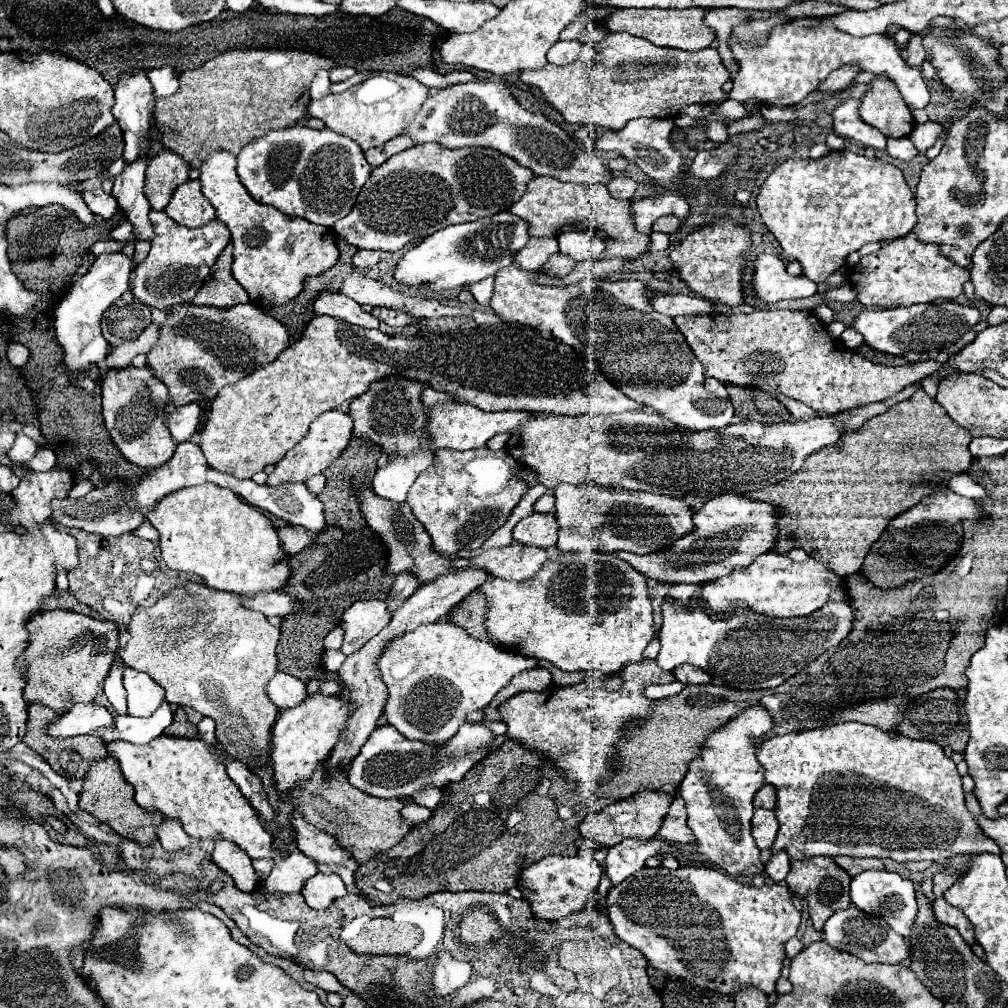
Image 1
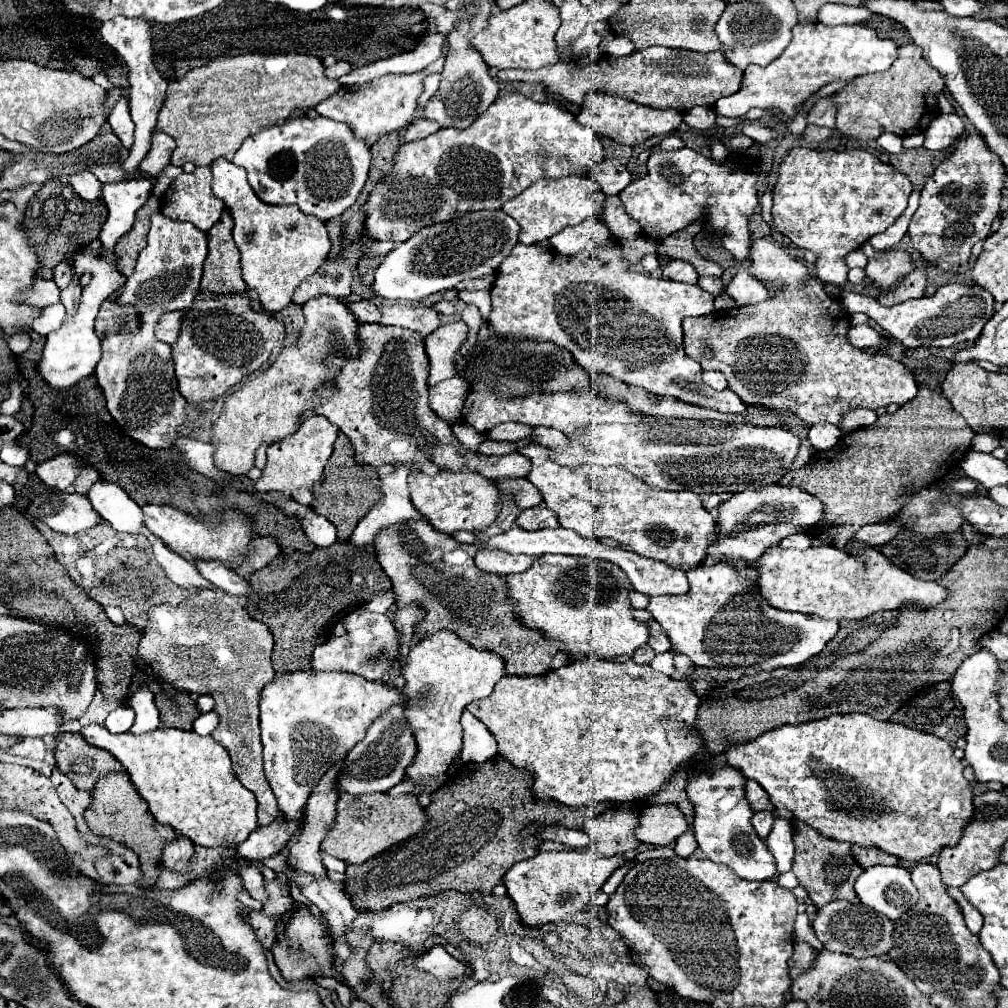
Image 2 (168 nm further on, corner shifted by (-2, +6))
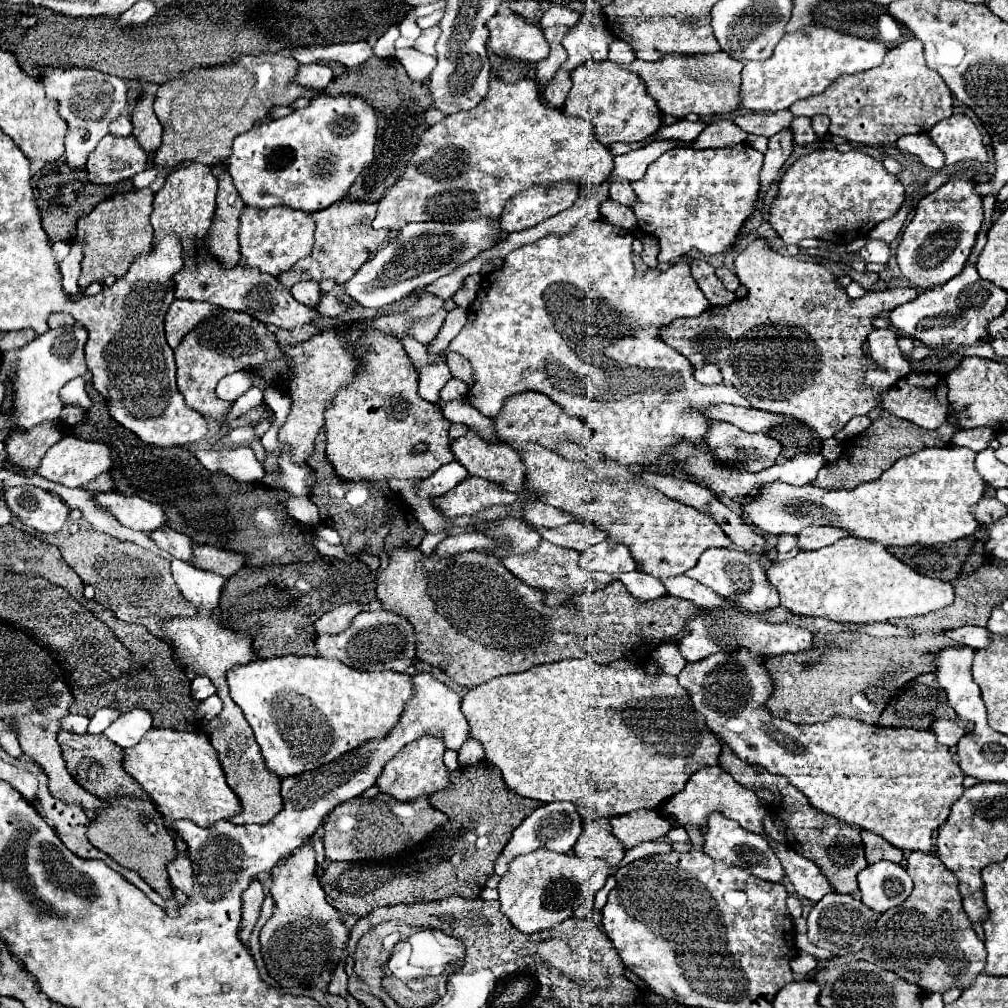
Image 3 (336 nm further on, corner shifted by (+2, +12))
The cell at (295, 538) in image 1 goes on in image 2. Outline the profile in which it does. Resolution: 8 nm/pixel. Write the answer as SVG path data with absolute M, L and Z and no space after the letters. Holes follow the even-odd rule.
M265 535L265 537L257 537L253 541L253 549L247 557L245 563L241 565L229 565L233 571L237 571L239 575L247 577L247 573L253 573L261 567L265 567L267 563L271 563L273 557L277 557L281 553L281 545L271 537L271 535Z

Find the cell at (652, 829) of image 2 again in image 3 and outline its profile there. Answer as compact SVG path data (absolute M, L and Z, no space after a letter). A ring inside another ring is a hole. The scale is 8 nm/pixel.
M637 809L627 815L613 817L609 823L611 833L623 843L625 849L631 849L643 841L657 841L671 829L671 825L659 817L655 809Z

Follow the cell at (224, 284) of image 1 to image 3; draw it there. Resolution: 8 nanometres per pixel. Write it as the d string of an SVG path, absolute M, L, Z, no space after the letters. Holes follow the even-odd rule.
M213 165L211 173L219 181L217 191L217 211L213 225L207 235L207 249L223 263L223 267L231 267L239 263L239 215L243 211L243 201L233 185L231 175L223 165Z

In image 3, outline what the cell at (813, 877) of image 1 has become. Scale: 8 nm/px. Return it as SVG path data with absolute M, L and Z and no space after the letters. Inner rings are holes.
M723 745L723 751L719 755L719 767L725 769L727 773L731 773L733 779L747 789L771 791L775 813L783 813L777 817L787 827L787 833L785 833L787 845L793 847L799 855L811 859L823 871L823 875L829 879L829 883L833 885L833 889L837 893L855 893L857 891L857 873L861 869L865 869L865 865L867 865L863 841L861 841L861 831L863 831L861 827L841 823L839 819L833 819L833 817L825 815L823 811L815 811L815 807L803 797L803 793L797 791L793 785L789 785L789 781L785 777L771 775L763 767L749 765L745 761L741 761L727 745Z

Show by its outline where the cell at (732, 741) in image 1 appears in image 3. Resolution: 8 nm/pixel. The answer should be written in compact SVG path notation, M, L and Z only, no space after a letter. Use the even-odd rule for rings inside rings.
M713 813L709 817L709 825L703 833L705 837L705 845L703 845L703 851L713 857L713 859L721 859L725 861L727 865L737 865L737 867L743 867L743 869L749 869L755 877L759 879L765 879L765 881L773 881L773 883L783 883L785 879L785 871L781 867L781 861L775 857L775 853L771 851L769 843L765 837L757 835L757 833L751 833L751 831L745 831L739 827L739 823L731 821L731 819L725 819L721 813Z

